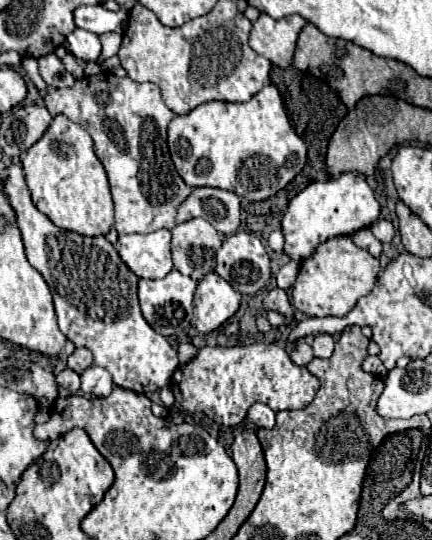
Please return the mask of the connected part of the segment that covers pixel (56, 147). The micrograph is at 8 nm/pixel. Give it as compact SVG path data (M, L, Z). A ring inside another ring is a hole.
M59 114L53 118L51 126L47 128L47 134L27 150L27 154L21 154L21 164L25 170L27 186L31 190L33 204L39 212L43 212L55 226L63 230L77 232L81 236L105 236L113 226L113 200L109 192L109 182L103 164L93 152L93 140L87 134L87 130L75 122L71 122L67 116Z

